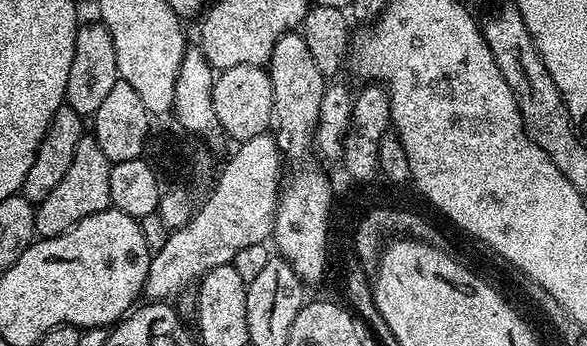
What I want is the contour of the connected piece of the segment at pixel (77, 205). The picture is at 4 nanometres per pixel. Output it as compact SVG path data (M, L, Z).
M85 136L73 151L73 161L69 164L64 178L57 183L57 188L45 196L35 206L35 233L39 238L61 236L73 224L85 220L85 216L93 216L97 212L112 209L109 196L109 172L112 163L101 152L101 144L97 144L94 136Z

